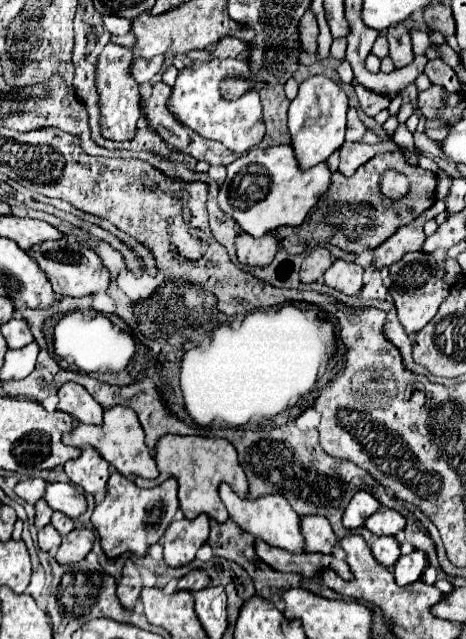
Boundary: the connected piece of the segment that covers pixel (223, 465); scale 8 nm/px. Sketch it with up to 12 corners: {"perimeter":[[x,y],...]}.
{"perimeter":[[224,438],[158,440],[158,478],[152,488],[178,478],[186,518],[200,512],[228,520],[218,484],[246,496],[246,474]]}

